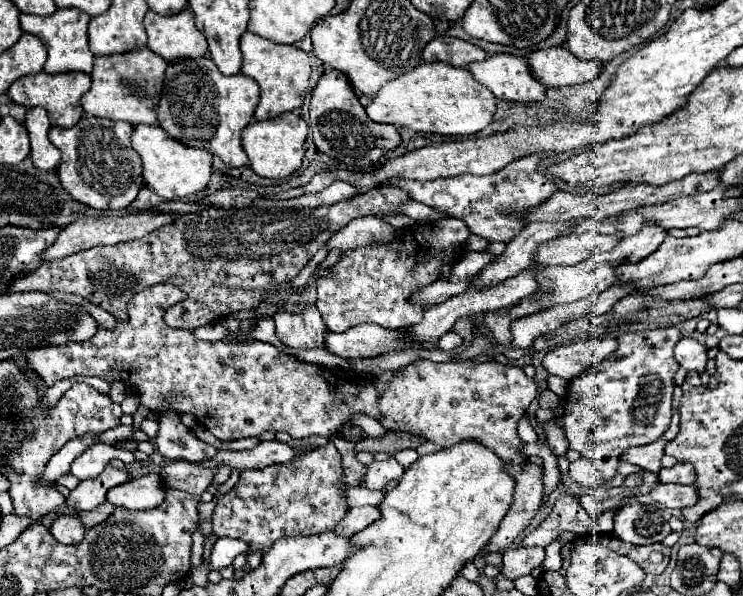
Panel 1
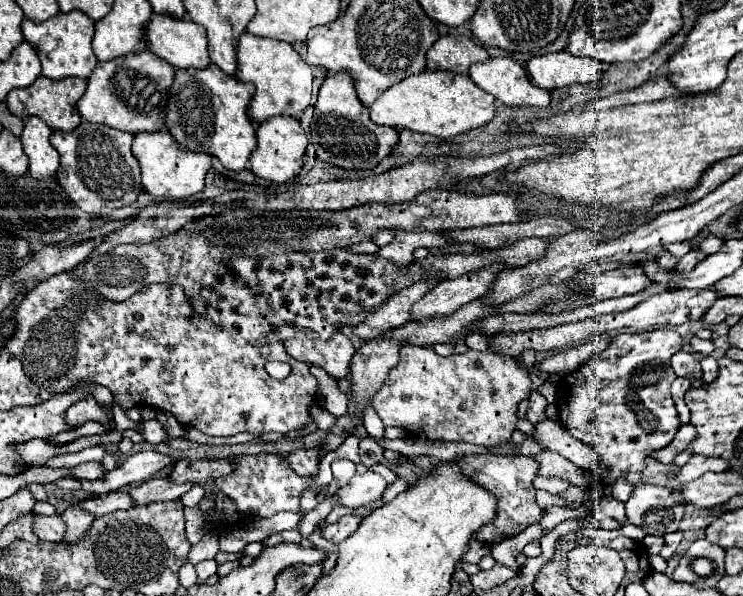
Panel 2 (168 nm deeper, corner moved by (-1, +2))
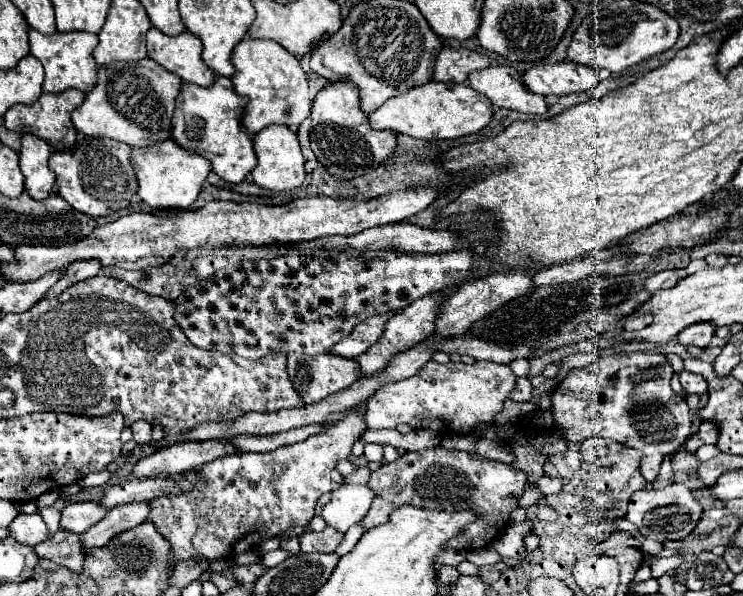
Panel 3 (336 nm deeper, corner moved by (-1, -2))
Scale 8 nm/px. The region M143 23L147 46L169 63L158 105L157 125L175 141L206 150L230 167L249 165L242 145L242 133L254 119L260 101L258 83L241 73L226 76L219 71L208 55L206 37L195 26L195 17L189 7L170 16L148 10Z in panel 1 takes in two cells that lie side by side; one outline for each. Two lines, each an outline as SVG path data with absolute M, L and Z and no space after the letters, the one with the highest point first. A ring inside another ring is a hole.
M189 7L170 16L148 10L143 23L147 46L168 63L208 55L206 37L195 26L195 17Z
M211 56L199 59L181 59L169 63L165 71L164 86L158 105L158 124L172 139L187 145L208 151L212 156L218 156L230 167L244 167L249 165L248 156L242 145L243 130L254 119L254 111L260 101L260 86L254 79L241 75L226 76L219 71Z

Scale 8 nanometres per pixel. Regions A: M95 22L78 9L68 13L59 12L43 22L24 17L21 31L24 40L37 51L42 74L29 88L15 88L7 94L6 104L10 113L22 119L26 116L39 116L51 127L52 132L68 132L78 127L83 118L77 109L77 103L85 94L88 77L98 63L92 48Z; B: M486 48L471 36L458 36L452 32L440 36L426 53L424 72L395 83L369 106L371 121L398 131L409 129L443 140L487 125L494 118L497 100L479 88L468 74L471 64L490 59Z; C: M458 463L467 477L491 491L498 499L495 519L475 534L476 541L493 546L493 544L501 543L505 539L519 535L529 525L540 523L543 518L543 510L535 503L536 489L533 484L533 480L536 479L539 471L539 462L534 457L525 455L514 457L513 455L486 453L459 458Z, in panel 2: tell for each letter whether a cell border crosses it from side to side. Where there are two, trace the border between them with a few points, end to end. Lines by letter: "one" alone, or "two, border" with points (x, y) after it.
A: two, border (42, 74), (55, 80), (66, 76), (80, 76), (87, 80)
B: two, border (426, 70), (444, 69), (467, 74)
C: one

